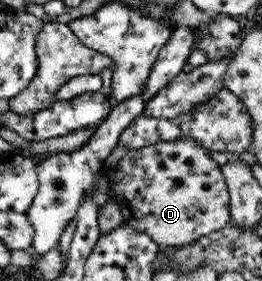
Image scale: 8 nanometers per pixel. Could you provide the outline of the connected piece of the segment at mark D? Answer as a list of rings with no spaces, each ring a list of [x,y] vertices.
[[[180,135],[174,141],[160,141],[154,145],[128,151],[118,161],[112,179],[103,173],[103,192],[121,209],[123,222],[120,225],[128,224],[134,230],[146,233],[152,241],[162,247],[192,244],[200,237],[229,225],[231,213],[227,183],[221,165],[216,163],[209,153],[210,149],[186,135]]]

